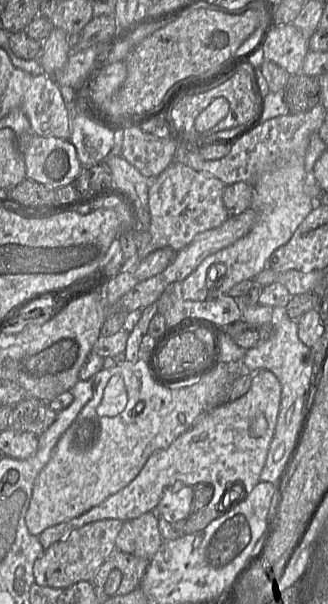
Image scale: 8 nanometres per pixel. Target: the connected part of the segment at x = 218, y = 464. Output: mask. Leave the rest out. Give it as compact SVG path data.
M264 369L252 375L252 383L242 397L201 413L169 447L154 452L127 486L83 514L42 531L38 539L43 548L49 548L85 524L103 519L127 521L151 512L175 484L210 484L213 487L210 502L184 520L184 534L203 530L228 510L230 504L220 503L226 493L230 493L228 498L244 498L249 494L260 482L275 426L279 423L281 402L281 385L271 371Z

